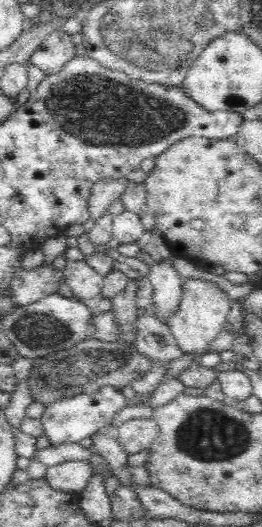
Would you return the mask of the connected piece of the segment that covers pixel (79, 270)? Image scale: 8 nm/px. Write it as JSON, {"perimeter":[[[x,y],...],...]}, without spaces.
{"perimeter":[[[68,261],[61,275],[77,299],[95,302],[101,296],[104,277],[86,261]]]}

